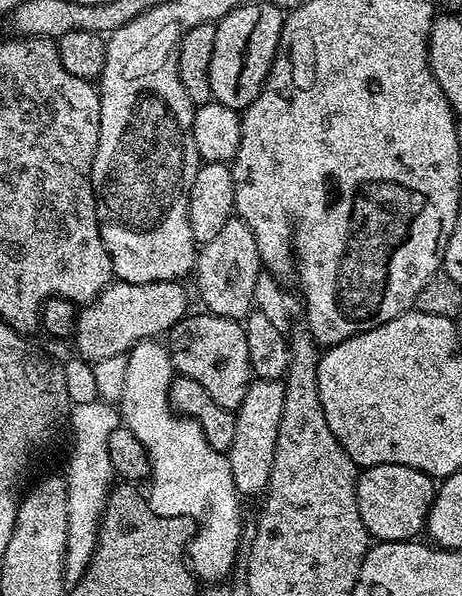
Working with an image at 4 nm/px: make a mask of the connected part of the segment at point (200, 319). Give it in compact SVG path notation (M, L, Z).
M208 312L192 313L171 327L167 338L174 369L199 382L219 406L236 411L253 378L244 325Z

